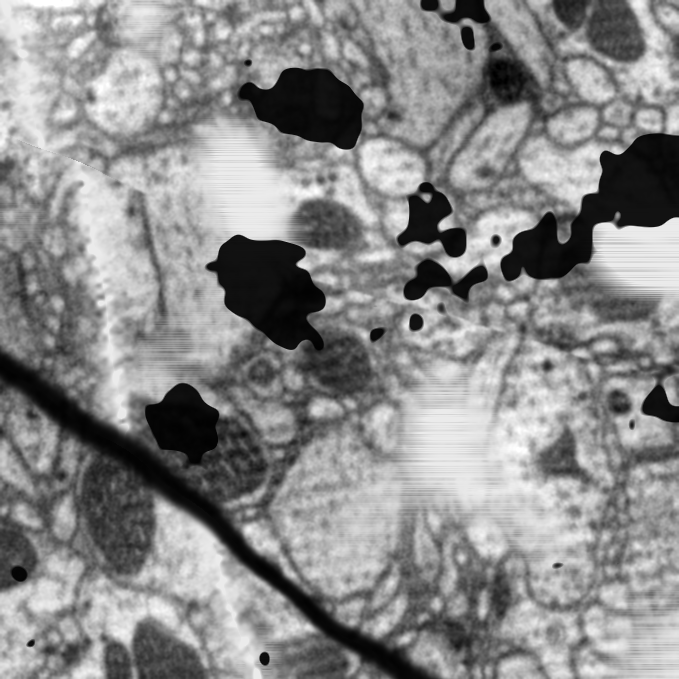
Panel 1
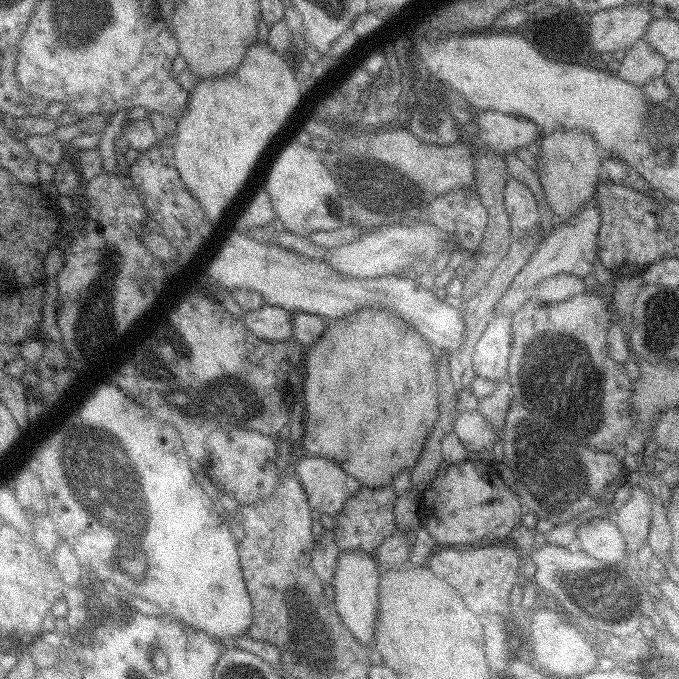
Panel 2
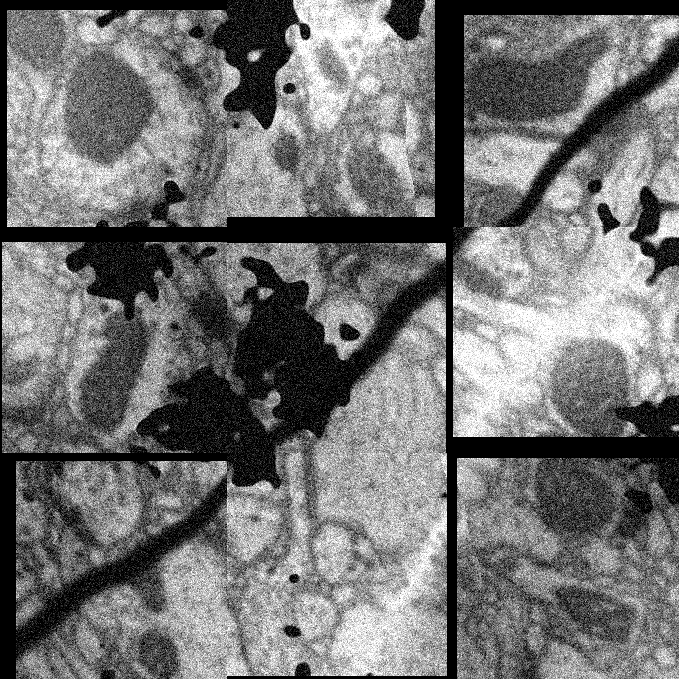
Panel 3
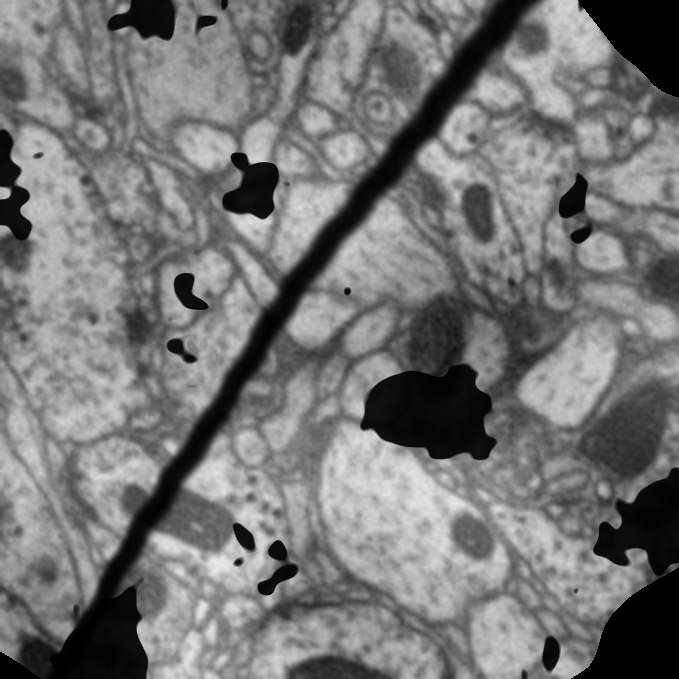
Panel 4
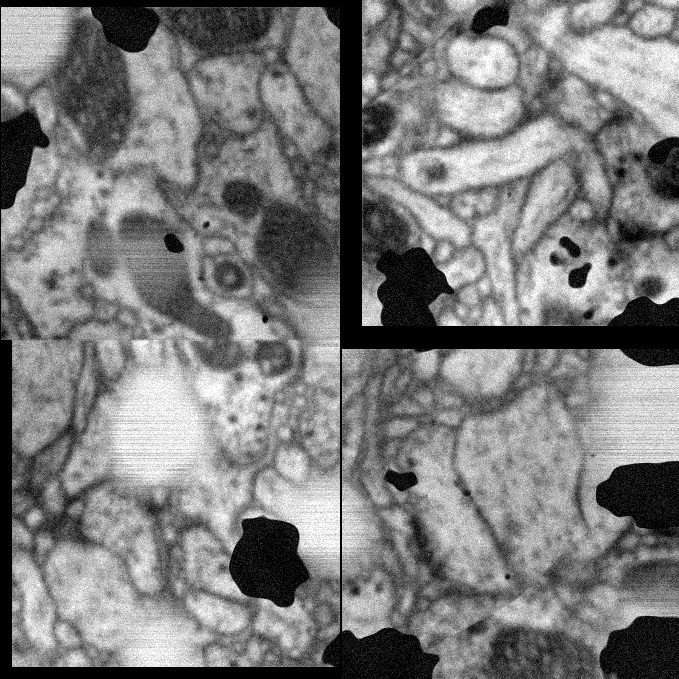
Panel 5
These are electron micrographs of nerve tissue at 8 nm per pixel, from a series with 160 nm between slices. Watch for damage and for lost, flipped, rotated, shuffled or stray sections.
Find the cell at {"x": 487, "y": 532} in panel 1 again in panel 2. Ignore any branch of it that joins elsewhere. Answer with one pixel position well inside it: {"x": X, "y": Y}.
{"x": 476, "y": 433}

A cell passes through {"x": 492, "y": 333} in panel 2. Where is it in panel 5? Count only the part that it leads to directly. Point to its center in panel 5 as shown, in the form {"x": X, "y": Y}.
{"x": 146, "y": 349}

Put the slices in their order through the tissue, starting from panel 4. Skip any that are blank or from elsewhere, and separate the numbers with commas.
4, 3, 2, 5, 1

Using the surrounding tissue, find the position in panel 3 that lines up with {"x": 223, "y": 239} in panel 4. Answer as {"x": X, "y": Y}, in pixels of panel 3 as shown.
{"x": 300, "y": 533}

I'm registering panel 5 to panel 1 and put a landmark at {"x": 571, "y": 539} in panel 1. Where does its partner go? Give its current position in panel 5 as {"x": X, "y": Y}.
{"x": 253, "y": 420}

